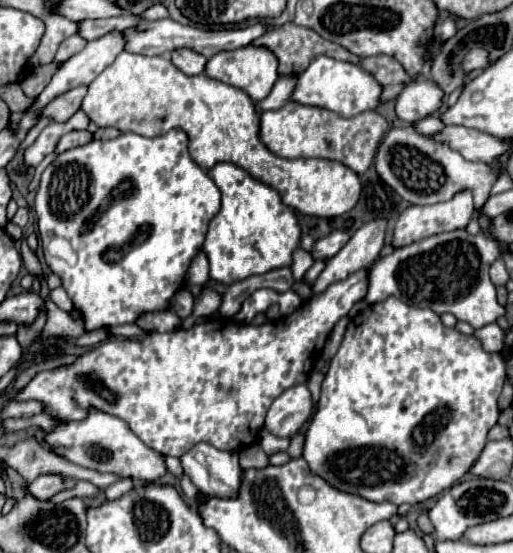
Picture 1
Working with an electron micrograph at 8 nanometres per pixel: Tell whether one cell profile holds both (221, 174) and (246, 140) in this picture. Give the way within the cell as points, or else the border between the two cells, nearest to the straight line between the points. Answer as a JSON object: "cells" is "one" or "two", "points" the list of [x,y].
{"cells":"two","points":[[207,170],[212,169],[219,163],[232,163],[277,191]]}

